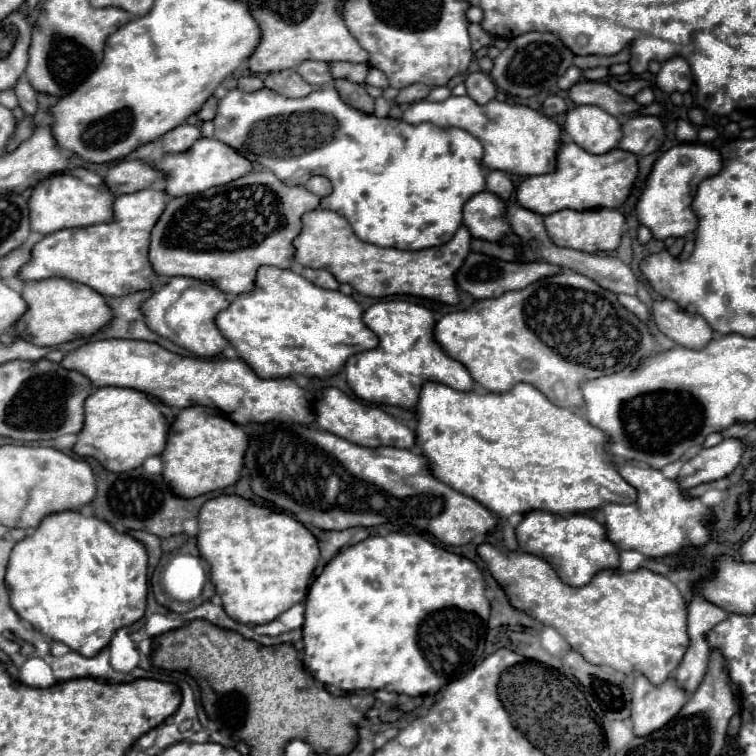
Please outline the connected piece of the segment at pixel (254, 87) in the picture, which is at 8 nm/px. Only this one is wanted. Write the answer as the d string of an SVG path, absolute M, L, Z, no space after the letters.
M251 75L251 77L239 77L239 89L245 91L245 93L253 93L253 91L259 91L263 89L263 79L257 77L257 75Z

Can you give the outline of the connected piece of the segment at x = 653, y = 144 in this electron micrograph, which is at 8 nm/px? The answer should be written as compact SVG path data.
M639 115L621 125L623 137L619 141L619 149L631 151L635 155L649 155L663 143L663 125L659 117Z

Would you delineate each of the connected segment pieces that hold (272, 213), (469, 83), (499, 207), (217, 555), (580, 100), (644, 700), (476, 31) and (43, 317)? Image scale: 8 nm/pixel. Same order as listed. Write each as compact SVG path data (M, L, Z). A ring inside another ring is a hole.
M253 171L241 179L235 179L227 185L207 189L199 195L173 197L167 203L161 219L157 221L151 233L151 265L157 275L163 277L195 277L207 283L217 285L227 295L251 293L255 289L257 269L263 265L273 265L279 269L289 269L295 257L293 239L301 233L303 223L301 217L309 211L319 209L321 197L315 197L303 185L289 187L281 179L277 179L271 171Z
M481 71L469 73L465 79L465 87L467 87L467 95L479 105L489 103L497 93L497 87L493 85L491 77L487 73L481 73Z
M477 193L463 207L463 225L473 237L485 241L499 241L509 225L503 221L503 201L493 193Z
M221 495L203 503L199 511L199 535L197 535L199 555L211 567L211 581L217 595L223 601L227 615L239 623L263 625L277 619L283 611L305 601L309 581L319 561L320 550L313 533L299 523L293 515L283 511L273 511L269 507L247 501L239 495Z
M595 81L575 83L567 91L567 95L575 105L597 105L615 117L619 117L621 113L631 113L641 107L633 101L633 97L623 97L607 83L595 83Z
M637 675L631 701L631 721L635 737L645 737L659 731L679 713L685 701L687 693L679 689L673 679L667 679L663 685L651 685L647 677Z
M471 23L469 25L469 37L471 37L471 47L473 47L473 51L479 51L481 47L491 47L493 43L495 43L495 35L491 35L491 33L487 33L481 25L477 25L477 23Z
M47 279L47 281L25 283L23 299L27 301L29 309L17 321L19 337L41 347L55 347L55 345L73 341L77 337L91 337L115 319L107 299L101 293L95 293L95 289L67 279Z

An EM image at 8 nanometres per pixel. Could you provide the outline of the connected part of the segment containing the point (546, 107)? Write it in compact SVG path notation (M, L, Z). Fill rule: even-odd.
M551 95L551 97L547 97L547 99L543 101L543 111L545 111L545 115L549 115L549 117L561 115L561 113L567 111L567 103L565 103L559 95Z

